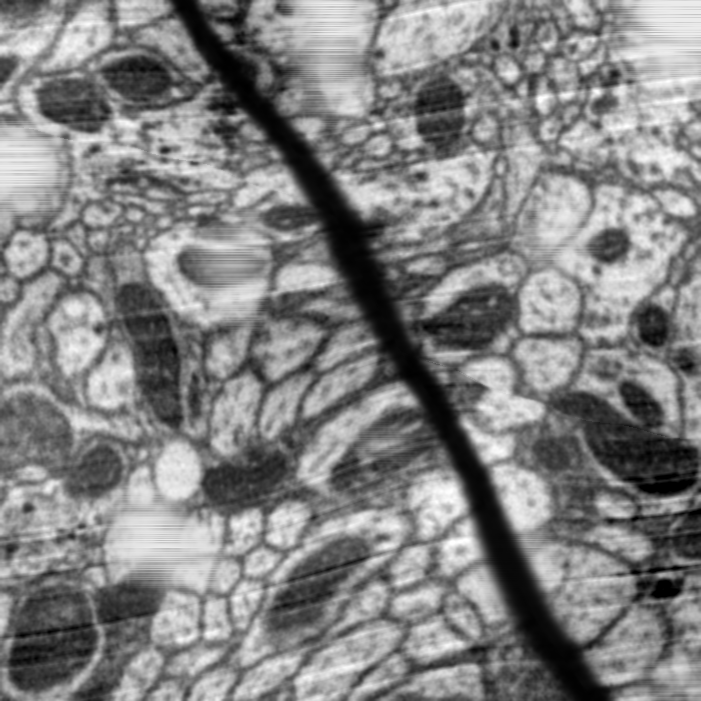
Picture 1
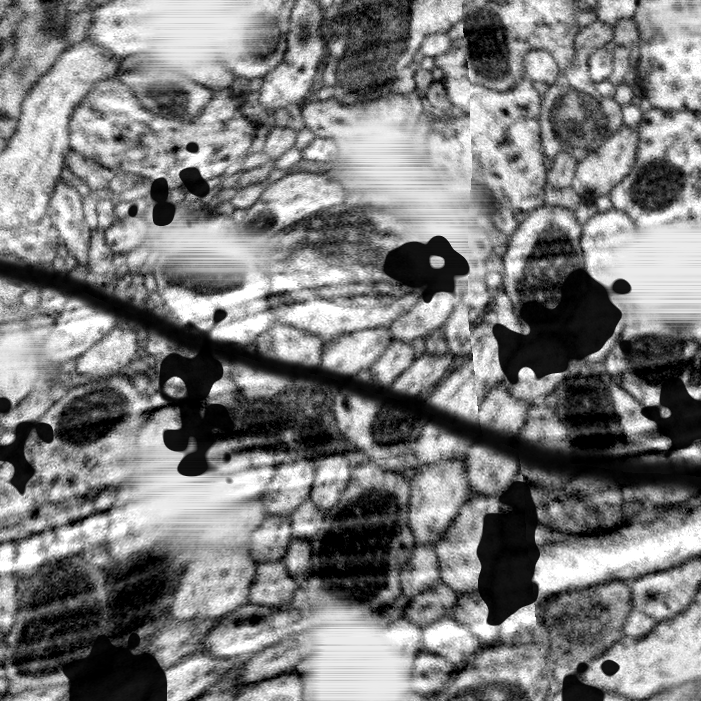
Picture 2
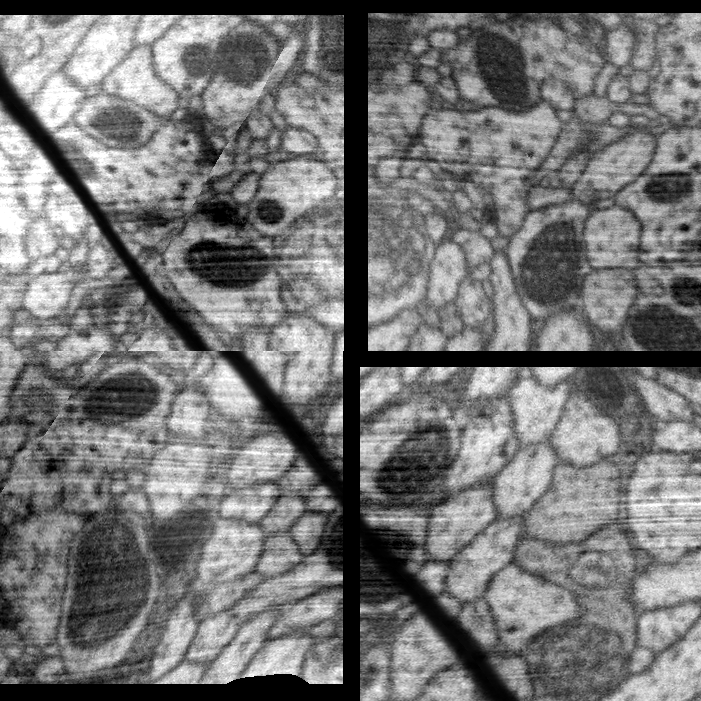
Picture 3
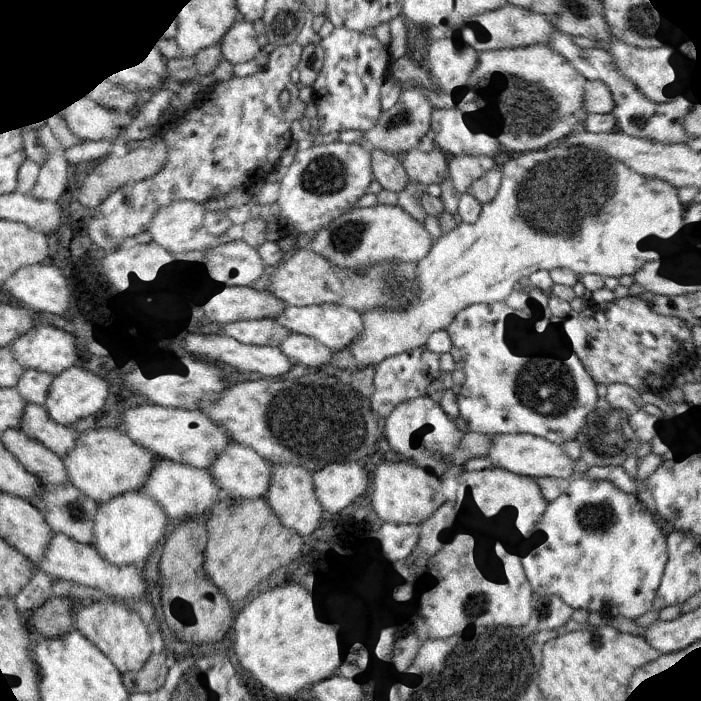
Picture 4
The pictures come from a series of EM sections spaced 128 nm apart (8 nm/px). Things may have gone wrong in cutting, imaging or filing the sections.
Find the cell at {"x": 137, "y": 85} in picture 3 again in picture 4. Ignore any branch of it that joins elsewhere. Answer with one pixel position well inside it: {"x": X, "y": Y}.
{"x": 448, "y": 62}

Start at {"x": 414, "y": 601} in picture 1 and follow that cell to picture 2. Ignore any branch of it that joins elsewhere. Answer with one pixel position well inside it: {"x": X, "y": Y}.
{"x": 440, "y": 603}

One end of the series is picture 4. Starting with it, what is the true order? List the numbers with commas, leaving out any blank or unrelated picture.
4, 2, 3, 1

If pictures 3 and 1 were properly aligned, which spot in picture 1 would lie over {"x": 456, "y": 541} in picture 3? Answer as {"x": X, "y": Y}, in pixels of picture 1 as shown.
{"x": 424, "y": 537}

